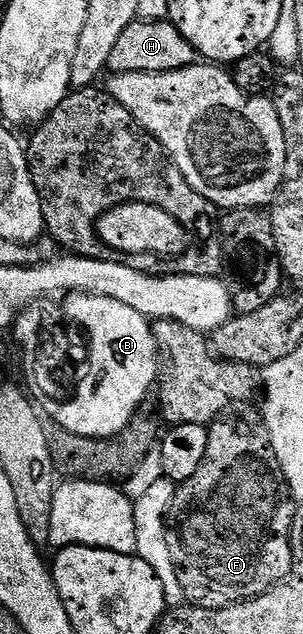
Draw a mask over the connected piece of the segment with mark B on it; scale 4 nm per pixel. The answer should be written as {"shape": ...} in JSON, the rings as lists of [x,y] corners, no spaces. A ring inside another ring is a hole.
{"shape":[[[74,292],[63,297],[68,304],[68,312],[72,312],[72,316],[76,316],[76,320],[84,320],[84,324],[88,324],[88,328],[92,328],[92,340],[96,340],[96,352],[92,352],[92,372],[88,372],[88,384],[84,384],[84,392],[80,392],[80,400],[76,400],[76,404],[68,404],[68,408],[52,408],[53,421],[60,423],[59,427],[65,432],[72,432],[75,436],[94,436],[103,438],[105,436],[113,436],[118,434],[130,422],[130,418],[136,412],[137,408],[145,403],[144,395],[148,391],[153,391],[154,385],[158,380],[158,357],[156,354],[156,343],[154,342],[154,334],[152,333],[152,324],[147,316],[138,314],[138,310],[130,310],[130,306],[126,306],[126,302],[114,302],[114,298],[102,298],[101,296],[91,296],[85,292]]]}

